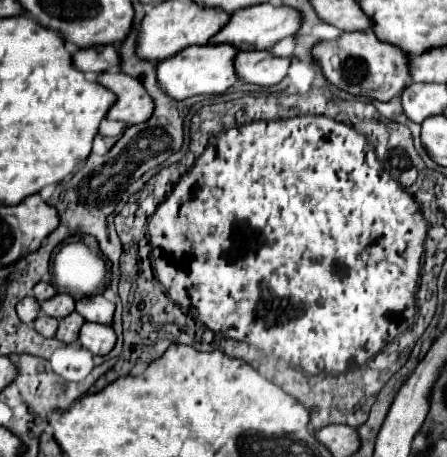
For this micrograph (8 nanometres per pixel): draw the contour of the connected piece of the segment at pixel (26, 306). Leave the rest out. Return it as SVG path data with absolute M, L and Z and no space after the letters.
M24 297L20 303L18 303L18 307L16 307L16 311L18 311L18 317L24 321L24 323L32 323L36 317L38 317L38 313L40 313L40 303L34 299L34 297Z

